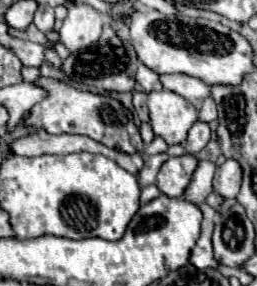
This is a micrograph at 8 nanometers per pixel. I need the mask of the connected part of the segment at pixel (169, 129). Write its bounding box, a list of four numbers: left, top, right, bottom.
[147,89,197,145]

